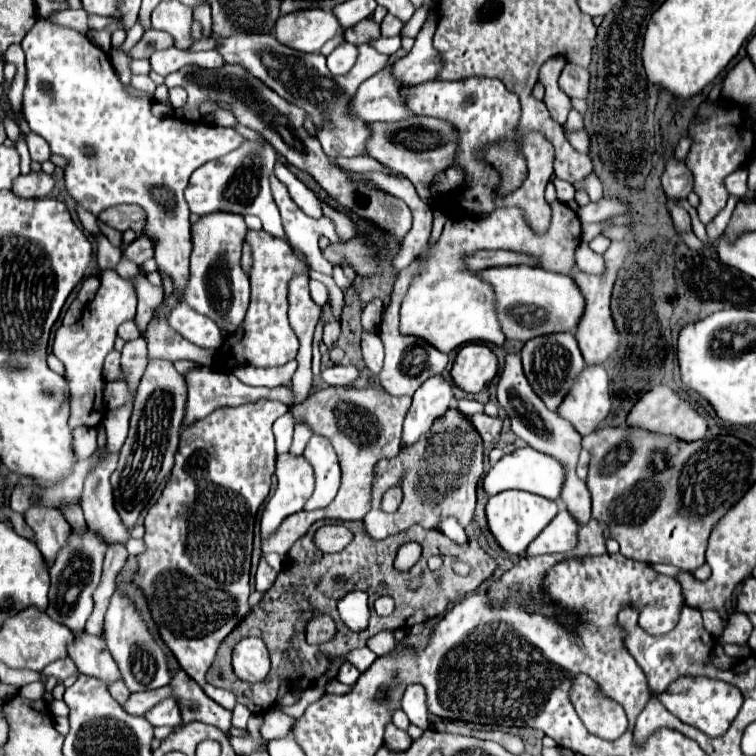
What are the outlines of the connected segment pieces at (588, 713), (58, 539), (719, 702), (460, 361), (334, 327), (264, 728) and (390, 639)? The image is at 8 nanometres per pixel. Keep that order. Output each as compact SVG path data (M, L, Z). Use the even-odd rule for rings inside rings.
M576 675L570 687L570 701L586 729L602 739L618 739L626 731L624 709L600 695L588 675Z
M30 505L28 511L24 513L24 519L36 533L36 545L40 553L46 559L54 561L56 553L60 551L70 533L70 525L64 519L64 515L54 507Z
M690 675L680 677L678 681L670 683L670 687L658 694L657 698L680 721L694 725L696 729L702 729L706 735L712 735L712 737L726 733L726 729L730 727L730 723L734 721L742 705L742 693L734 685L716 681L716 679L708 679L708 677L694 678Z
M468 343L456 355L452 381L466 393L482 391L498 373L498 357L486 343Z
M328 321L324 325L324 343L328 347L332 347L332 345L336 345L338 337L340 337L340 321Z
M270 709L266 715L264 715L264 723L260 725L260 737L264 741L272 741L272 739L282 739L286 735L292 735L292 725L294 725L294 719L280 713L280 711L274 711Z
M391 629L383 630L367 641L367 647L378 657L388 654L395 645L394 630Z

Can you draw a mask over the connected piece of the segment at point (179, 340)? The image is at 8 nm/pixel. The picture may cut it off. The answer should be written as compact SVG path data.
M172 291L166 297L164 305L150 319L150 323L144 331L144 339L146 339L146 347L148 347L148 361L150 359L168 359L168 361L186 359L186 361L194 361L200 365L214 365L216 363L216 351L190 343L188 339L178 335L168 325L168 313L174 309L174 305L178 301L180 301L178 293Z

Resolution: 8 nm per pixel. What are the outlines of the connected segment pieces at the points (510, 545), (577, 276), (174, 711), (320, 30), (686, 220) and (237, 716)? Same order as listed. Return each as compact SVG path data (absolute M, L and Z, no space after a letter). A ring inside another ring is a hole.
M504 491L498 493L496 497L490 497L486 503L488 529L496 543L500 545L500 549L510 555L524 555L524 549L530 545L530 541L538 537L538 533L556 517L556 513L558 513L556 501L524 491Z
M612 241L612 245L608 247L608 251L604 253L604 263L606 263L606 269L604 273L600 275L592 275L592 273L584 273L584 271L576 271L572 275L574 283L578 285L580 293L584 295L584 301L586 301L586 307L584 307L584 313L578 321L578 327L576 327L576 341L580 345L580 351L582 351L582 357L586 363L594 365L594 363L604 363L618 347L618 341L620 341L620 335L616 333L616 327L612 325L612 315L610 315L610 293L612 293L612 285L614 285L614 279L616 279L616 271L620 269L620 265L624 265L624 259L636 251L636 243L628 243L628 241Z
M168 697L166 701L160 701L158 705L154 705L148 713L144 713L144 717L146 717L154 727L160 727L160 725L174 727L174 725L182 723L178 705L176 705L176 701L174 701L172 697Z
M304 9L282 15L274 33L282 45L304 53L318 53L322 45L340 31L336 17L322 9Z
M670 205L670 215L672 215L672 221L674 221L674 227L678 233L684 233L684 231L692 231L692 225L690 225L690 215L684 207L680 205Z
M236 705L236 707L232 709L232 727L240 727L240 729L244 729L246 723L248 723L248 717L250 717L248 707L244 707L244 705Z

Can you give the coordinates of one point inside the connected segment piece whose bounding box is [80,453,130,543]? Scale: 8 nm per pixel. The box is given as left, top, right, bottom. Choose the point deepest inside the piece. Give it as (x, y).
(97, 503)

